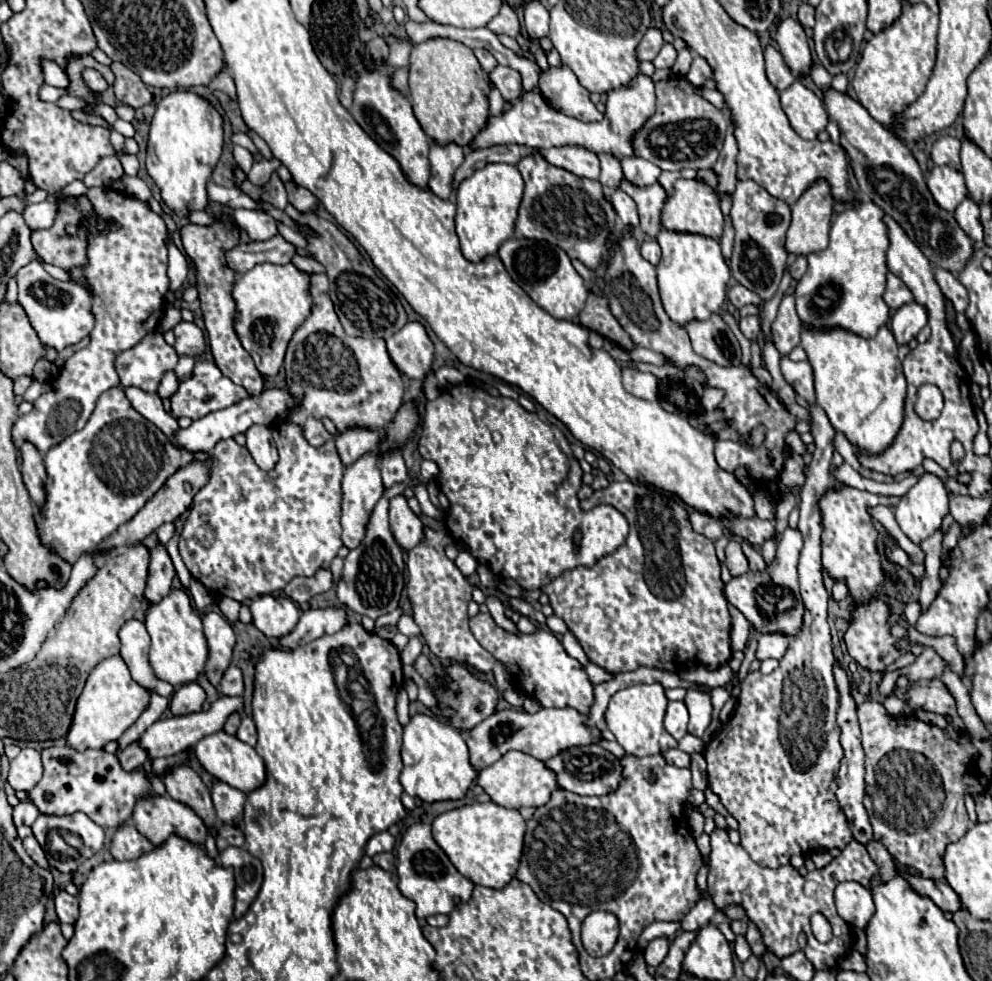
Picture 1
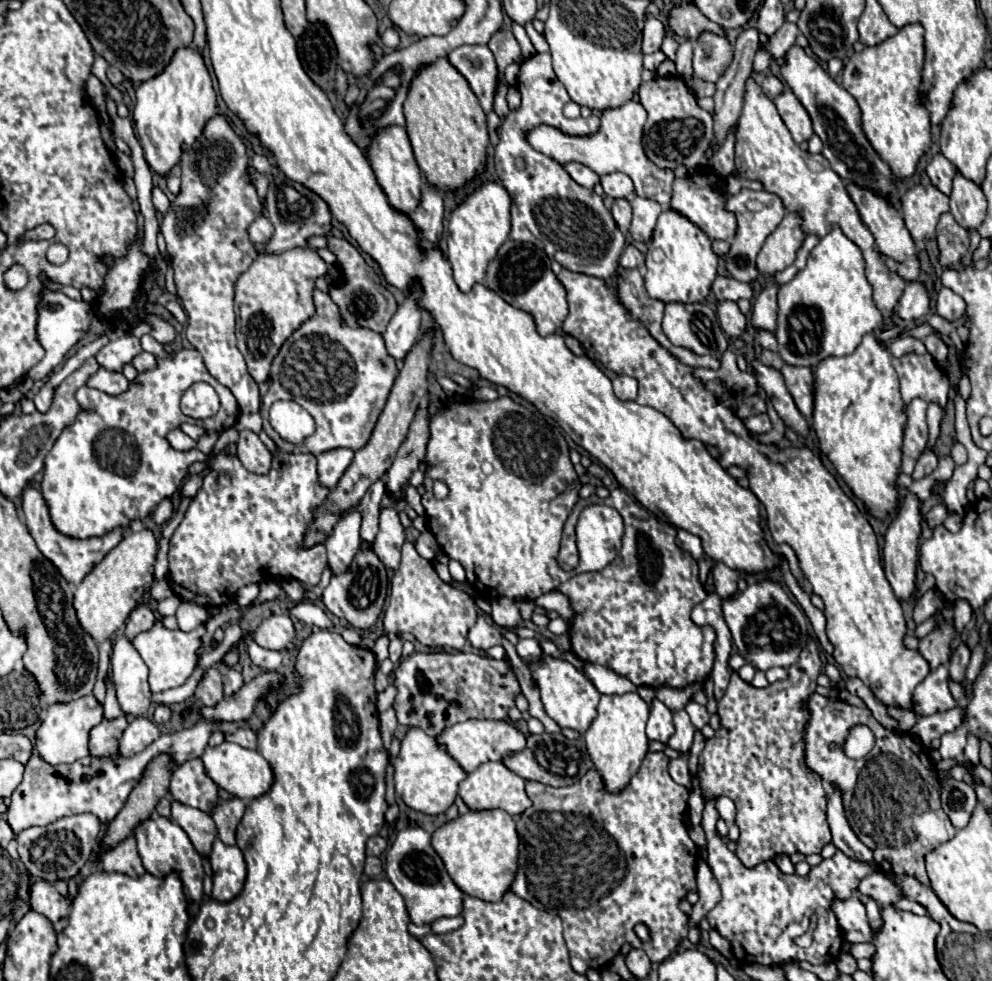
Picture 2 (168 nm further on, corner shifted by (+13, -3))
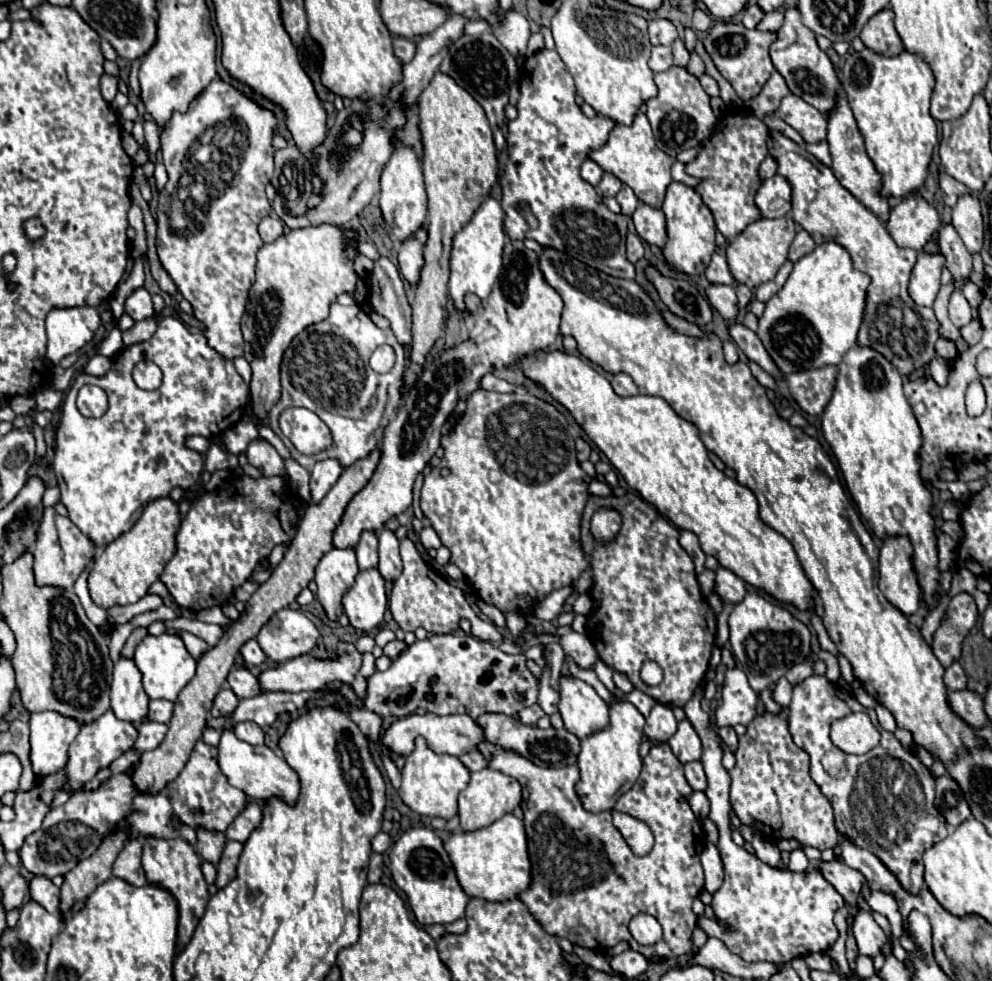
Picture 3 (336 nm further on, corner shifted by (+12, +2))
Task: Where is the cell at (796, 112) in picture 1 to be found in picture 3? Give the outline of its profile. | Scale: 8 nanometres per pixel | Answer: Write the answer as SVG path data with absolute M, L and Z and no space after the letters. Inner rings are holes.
M787 95L777 109L777 115L789 123L805 143L819 143L827 135L827 119L815 107L809 107L801 97Z

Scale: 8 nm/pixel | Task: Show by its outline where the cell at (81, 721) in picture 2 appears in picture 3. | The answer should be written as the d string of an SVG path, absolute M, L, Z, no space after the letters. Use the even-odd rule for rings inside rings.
M55 711L31 713L29 719L29 761L37 777L51 775L65 767L69 743L77 737L81 725L75 719L63 717Z

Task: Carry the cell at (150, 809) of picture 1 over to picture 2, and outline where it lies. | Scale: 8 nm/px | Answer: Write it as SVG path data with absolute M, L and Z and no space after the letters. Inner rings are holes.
M150 816L148 820L142 820L136 828L134 828L134 836L138 842L138 854L142 858L144 868L154 874L154 876L164 876L172 870L180 872L180 878L184 882L184 892L190 898L190 914L196 916L198 908L204 900L202 894L202 878L204 878L204 870L202 870L202 858L196 852L196 848L192 846L188 834L170 818L164 816Z

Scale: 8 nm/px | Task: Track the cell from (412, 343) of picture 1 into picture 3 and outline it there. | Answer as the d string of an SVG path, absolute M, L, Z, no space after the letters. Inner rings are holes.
M421 227L415 233L415 237L403 241L403 245L399 247L399 269L411 285L417 285L417 281L419 281L425 241L427 241L427 227Z

